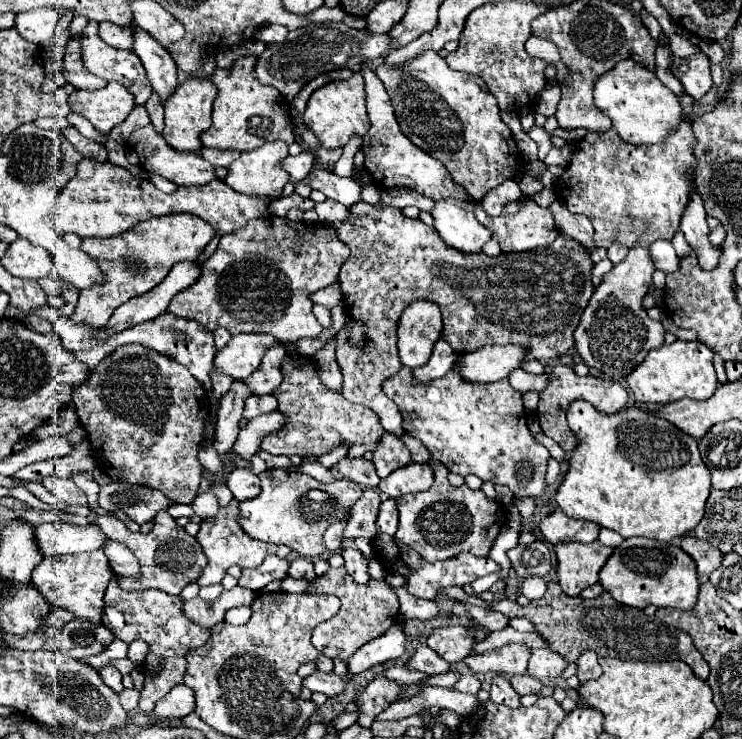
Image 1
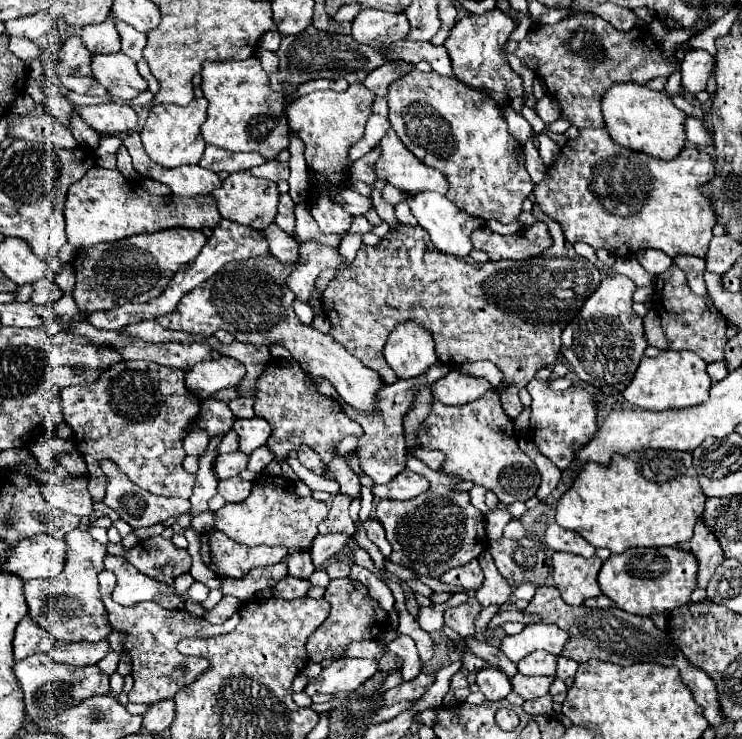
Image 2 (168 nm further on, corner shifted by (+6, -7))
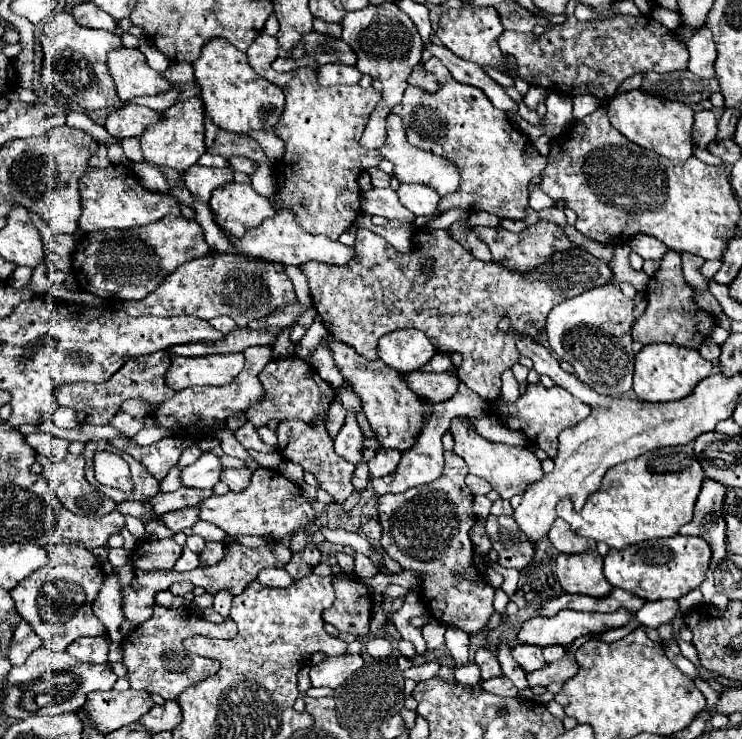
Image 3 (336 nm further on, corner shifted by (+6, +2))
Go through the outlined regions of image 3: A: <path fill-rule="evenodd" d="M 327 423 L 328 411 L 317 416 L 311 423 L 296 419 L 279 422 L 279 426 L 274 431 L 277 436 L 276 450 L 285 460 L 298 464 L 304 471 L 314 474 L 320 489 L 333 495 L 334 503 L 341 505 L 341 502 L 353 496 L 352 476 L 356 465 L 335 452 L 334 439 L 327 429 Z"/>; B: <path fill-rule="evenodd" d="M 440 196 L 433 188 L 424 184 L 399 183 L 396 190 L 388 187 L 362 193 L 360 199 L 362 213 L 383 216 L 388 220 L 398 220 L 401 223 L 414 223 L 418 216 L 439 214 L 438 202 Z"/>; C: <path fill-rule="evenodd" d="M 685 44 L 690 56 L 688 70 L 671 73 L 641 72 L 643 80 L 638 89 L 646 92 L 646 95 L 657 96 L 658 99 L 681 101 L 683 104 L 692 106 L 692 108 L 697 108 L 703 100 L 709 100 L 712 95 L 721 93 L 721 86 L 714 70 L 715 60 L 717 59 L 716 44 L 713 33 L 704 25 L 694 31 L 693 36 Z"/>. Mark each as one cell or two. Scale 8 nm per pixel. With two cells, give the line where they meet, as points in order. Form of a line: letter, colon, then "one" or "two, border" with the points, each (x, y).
A: one
B: two, border (396, 190), (398, 199), (417, 216)
C: two, border (687, 70), (700, 77), (715, 77)

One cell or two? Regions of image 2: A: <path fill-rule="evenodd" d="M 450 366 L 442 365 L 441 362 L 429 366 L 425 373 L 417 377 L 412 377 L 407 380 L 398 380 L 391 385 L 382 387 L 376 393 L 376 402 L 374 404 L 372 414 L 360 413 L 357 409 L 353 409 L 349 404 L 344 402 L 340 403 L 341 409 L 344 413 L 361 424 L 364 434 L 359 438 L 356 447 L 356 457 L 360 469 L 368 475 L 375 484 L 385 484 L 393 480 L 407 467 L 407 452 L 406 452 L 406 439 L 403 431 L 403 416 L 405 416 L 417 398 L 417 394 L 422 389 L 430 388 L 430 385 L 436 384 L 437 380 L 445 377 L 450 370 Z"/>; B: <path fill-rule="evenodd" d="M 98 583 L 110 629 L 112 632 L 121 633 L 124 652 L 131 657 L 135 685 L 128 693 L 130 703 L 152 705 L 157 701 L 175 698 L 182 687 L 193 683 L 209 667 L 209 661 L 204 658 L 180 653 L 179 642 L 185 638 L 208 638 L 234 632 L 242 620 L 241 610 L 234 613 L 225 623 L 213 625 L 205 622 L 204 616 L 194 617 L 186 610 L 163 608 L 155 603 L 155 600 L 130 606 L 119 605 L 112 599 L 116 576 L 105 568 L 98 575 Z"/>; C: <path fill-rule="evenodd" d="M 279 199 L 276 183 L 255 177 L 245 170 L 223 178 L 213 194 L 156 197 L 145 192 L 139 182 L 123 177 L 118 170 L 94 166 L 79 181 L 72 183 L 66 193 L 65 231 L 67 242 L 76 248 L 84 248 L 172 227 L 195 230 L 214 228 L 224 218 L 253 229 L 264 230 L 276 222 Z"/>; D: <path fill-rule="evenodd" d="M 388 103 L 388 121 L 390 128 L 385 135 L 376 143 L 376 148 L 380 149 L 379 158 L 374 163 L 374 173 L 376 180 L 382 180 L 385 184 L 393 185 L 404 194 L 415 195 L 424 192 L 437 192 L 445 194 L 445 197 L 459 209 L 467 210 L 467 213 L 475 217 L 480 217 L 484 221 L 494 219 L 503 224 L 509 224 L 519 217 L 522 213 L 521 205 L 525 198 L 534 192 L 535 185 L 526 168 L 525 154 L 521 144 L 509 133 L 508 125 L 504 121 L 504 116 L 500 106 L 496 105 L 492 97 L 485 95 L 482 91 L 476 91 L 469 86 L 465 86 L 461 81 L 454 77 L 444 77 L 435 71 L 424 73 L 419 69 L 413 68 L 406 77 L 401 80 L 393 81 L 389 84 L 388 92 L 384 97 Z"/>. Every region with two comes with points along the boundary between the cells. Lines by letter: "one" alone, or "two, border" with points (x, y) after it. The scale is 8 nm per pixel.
A: one
B: one
C: two, border (212, 194), (216, 201), (217, 210), (224, 217)
D: two, border (390, 128), (411, 152), (426, 164), (436, 168), (444, 176), (447, 182), (444, 193)

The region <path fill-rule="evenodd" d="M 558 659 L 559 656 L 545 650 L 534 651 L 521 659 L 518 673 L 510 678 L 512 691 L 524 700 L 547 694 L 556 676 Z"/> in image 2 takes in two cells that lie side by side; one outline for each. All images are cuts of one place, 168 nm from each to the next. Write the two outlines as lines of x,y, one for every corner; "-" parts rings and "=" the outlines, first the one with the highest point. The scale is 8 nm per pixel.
545,650
534,651
534,653
519,661
517,665
518,673
526,677
544,676
555,678
558,659
559,656
=
517,673
513,678
510,678
512,691
517,693
524,700
533,700
539,698
547,692
551,683
554,682
554,677
531,676
526,677

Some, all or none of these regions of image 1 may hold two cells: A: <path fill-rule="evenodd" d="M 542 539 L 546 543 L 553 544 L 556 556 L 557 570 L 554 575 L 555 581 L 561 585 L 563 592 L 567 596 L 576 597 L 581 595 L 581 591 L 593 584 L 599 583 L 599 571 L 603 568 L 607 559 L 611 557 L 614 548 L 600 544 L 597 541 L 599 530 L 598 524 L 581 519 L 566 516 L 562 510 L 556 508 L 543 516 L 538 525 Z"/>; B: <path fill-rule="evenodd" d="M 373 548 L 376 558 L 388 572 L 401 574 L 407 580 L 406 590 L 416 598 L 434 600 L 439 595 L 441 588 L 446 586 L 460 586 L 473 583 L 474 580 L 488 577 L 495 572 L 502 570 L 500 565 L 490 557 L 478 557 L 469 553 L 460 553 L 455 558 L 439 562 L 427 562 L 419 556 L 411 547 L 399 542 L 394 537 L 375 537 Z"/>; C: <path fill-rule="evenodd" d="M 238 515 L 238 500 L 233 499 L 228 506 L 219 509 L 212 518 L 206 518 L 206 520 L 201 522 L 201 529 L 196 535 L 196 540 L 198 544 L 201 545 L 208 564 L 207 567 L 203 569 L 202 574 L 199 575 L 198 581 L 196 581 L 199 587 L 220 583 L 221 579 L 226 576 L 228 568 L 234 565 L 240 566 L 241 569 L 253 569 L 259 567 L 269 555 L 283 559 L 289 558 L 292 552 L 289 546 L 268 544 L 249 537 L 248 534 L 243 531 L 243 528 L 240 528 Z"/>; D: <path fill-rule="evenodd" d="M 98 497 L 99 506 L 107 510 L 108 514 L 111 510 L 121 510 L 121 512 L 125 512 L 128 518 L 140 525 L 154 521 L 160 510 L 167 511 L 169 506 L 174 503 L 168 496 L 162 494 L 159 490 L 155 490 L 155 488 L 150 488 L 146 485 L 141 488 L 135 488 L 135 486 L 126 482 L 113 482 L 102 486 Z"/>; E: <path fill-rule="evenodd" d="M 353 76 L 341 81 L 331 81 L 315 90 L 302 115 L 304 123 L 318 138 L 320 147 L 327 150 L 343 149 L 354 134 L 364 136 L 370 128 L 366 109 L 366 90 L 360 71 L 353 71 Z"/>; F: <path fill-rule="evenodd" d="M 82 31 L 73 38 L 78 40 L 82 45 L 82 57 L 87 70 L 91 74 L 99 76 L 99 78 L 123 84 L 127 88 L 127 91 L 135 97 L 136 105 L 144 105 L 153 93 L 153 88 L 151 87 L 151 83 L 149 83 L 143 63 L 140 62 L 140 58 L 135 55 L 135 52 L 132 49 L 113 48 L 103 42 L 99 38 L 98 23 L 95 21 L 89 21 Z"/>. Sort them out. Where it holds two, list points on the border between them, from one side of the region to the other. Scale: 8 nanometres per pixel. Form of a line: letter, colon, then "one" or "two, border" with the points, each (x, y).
A: two, border (596, 540), (589, 543), (581, 541), (559, 542), (554, 545)
B: one
C: one
D: one
E: one
F: one

